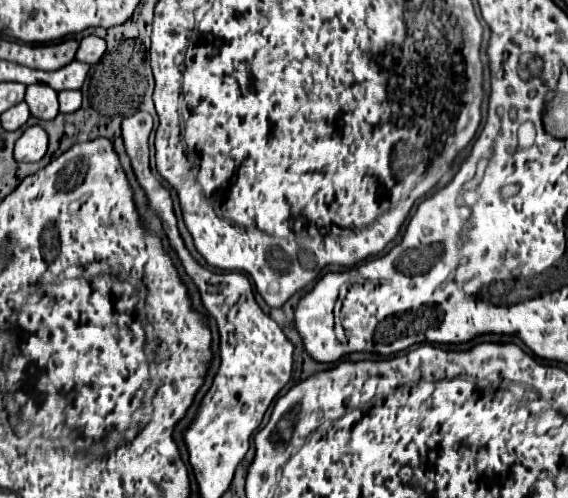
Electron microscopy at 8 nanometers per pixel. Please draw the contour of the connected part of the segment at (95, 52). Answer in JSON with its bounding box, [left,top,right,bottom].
[76,36,106,64]

